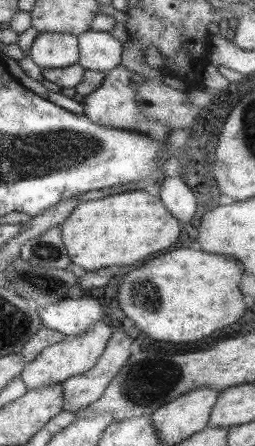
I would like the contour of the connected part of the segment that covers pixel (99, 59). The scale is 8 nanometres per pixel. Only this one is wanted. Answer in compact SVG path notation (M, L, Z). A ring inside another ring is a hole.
M90 29L76 36L79 58L77 64L88 71L110 71L120 63L122 43L110 32Z

